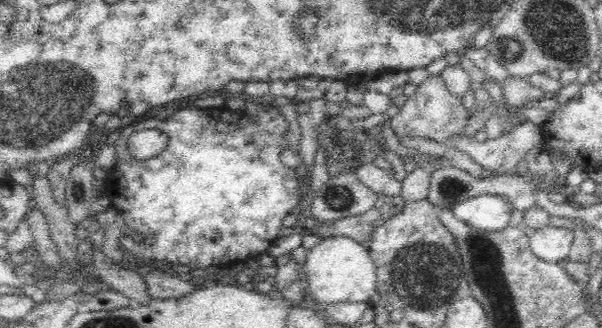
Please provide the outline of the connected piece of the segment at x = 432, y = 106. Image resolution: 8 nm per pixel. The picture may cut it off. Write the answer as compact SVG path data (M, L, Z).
M430 75L417 88L417 92L407 97L401 110L389 119L395 136L400 138L423 138L431 142L448 145L451 137L462 134L468 121L470 110L465 110L460 100L452 98L445 89L445 84L439 75Z

